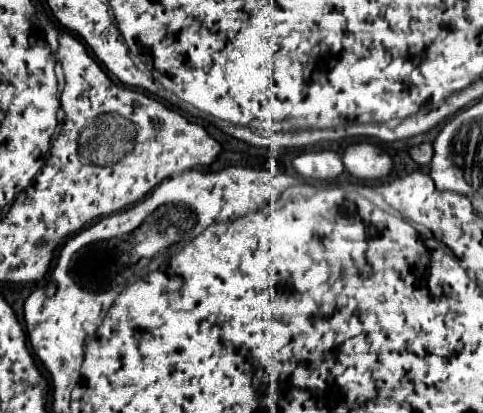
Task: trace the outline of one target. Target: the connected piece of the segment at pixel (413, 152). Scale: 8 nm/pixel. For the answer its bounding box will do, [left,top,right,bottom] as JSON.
[410,144,434,166]

